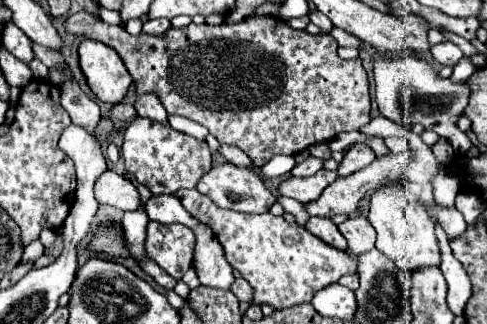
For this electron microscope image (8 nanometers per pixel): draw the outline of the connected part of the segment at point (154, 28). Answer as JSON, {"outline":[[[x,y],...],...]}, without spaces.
{"outline":[[[148,19],[142,25],[142,33],[148,33],[148,35],[162,35],[168,29],[170,29],[170,21],[168,19]]]}

